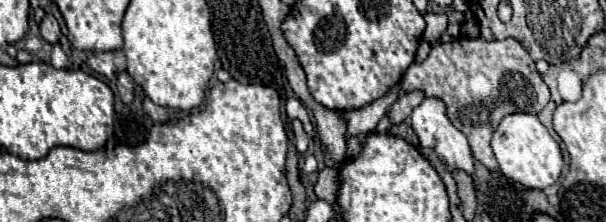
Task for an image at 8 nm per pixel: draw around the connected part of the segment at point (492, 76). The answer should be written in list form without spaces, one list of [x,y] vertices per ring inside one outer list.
[[[463,38],[433,46],[421,64],[411,64],[401,82],[401,94],[423,90],[425,96],[441,98],[447,104],[451,122],[467,136],[473,158],[489,170],[499,168],[491,150],[491,136],[499,122],[515,112],[539,114],[549,102],[549,88],[541,80],[527,50],[515,38],[495,42]]]

